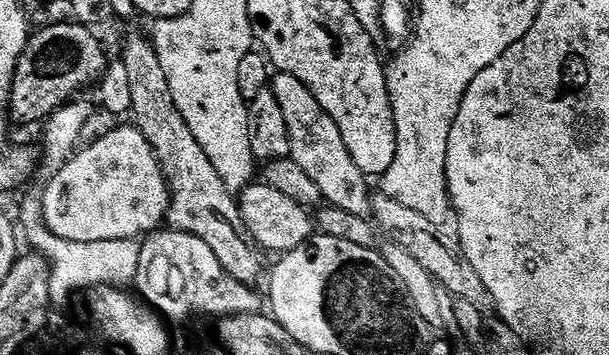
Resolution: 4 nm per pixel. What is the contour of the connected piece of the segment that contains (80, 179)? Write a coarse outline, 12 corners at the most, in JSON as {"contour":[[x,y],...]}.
{"contour":[[142,132],[97,137],[51,180],[54,236],[161,229],[169,188]]}

